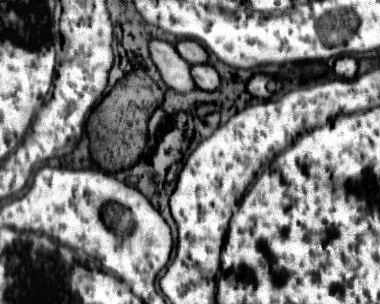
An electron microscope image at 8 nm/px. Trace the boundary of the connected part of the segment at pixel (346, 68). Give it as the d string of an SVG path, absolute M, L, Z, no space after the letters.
M340 56L334 64L334 72L342 78L354 78L358 70L358 62L352 56Z

